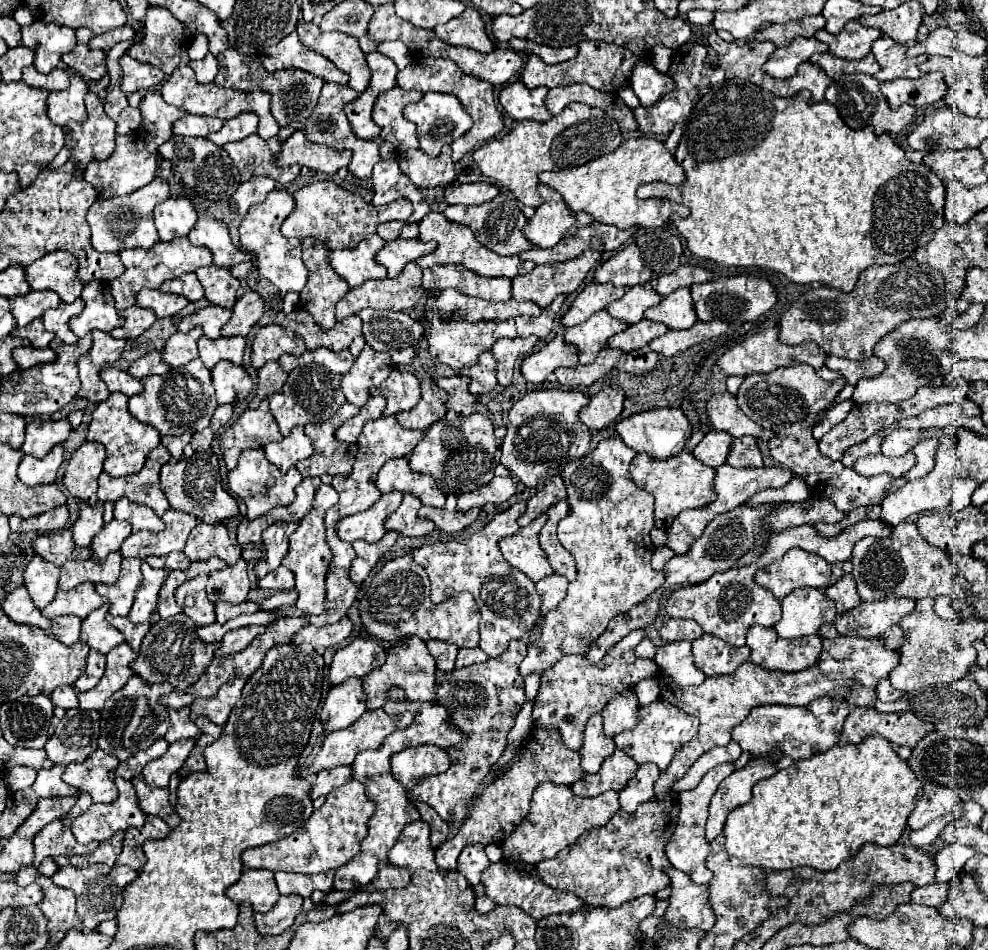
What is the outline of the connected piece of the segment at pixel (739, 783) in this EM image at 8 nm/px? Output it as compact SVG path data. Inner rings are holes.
M743 752L734 762L735 770L730 777L726 777L718 791L714 793L710 801L710 817L706 823L706 839L714 841L722 829L728 813L742 803L748 803L752 799L752 787L770 775L776 773L776 767L770 761L750 761L751 755ZM748 763L748 765L746 765ZM746 765L746 767L744 767ZM742 768L742 769L740 769Z

